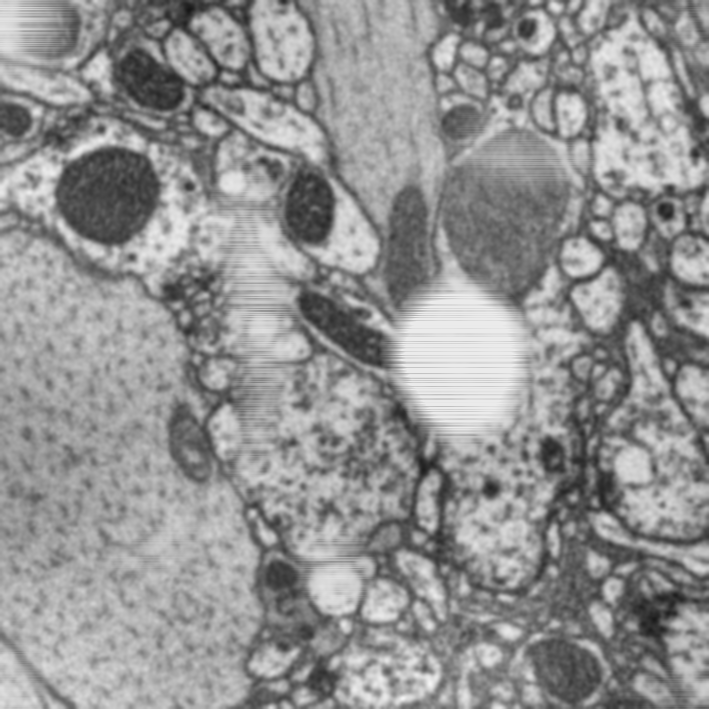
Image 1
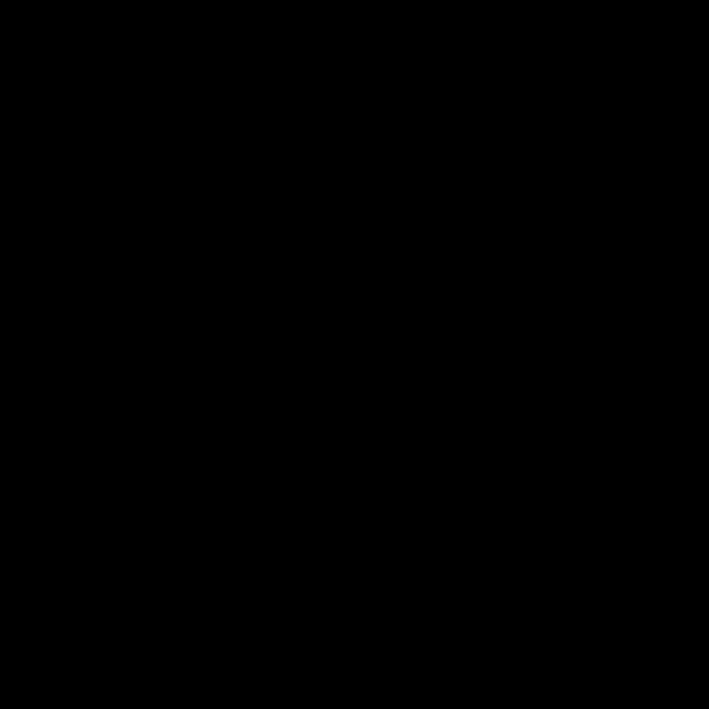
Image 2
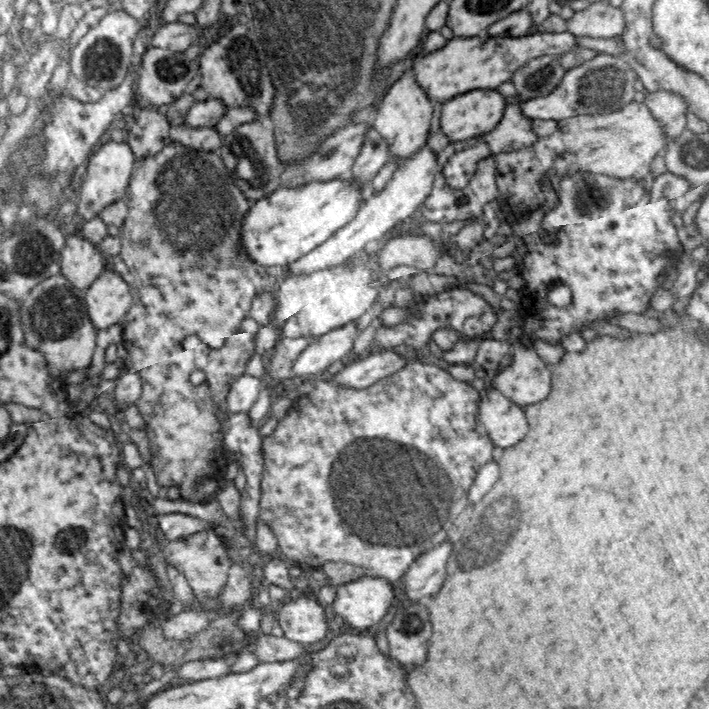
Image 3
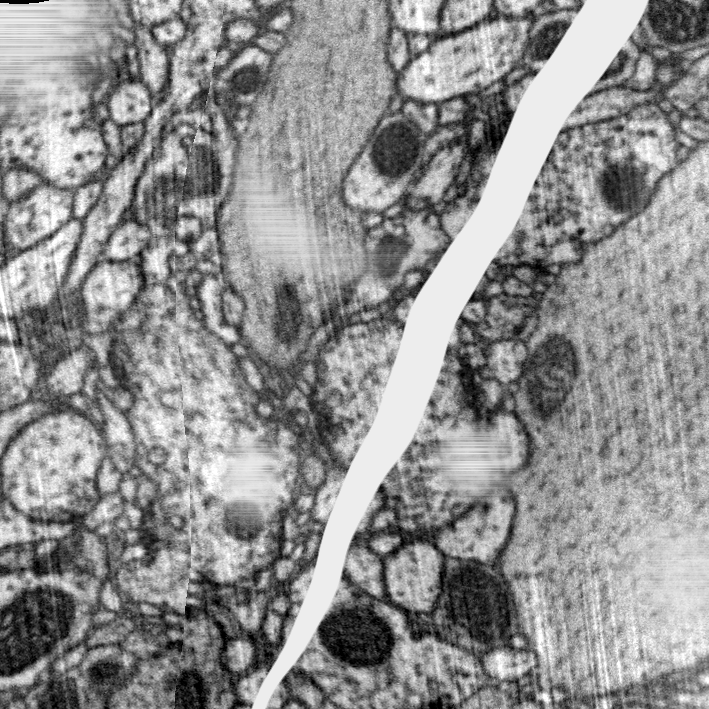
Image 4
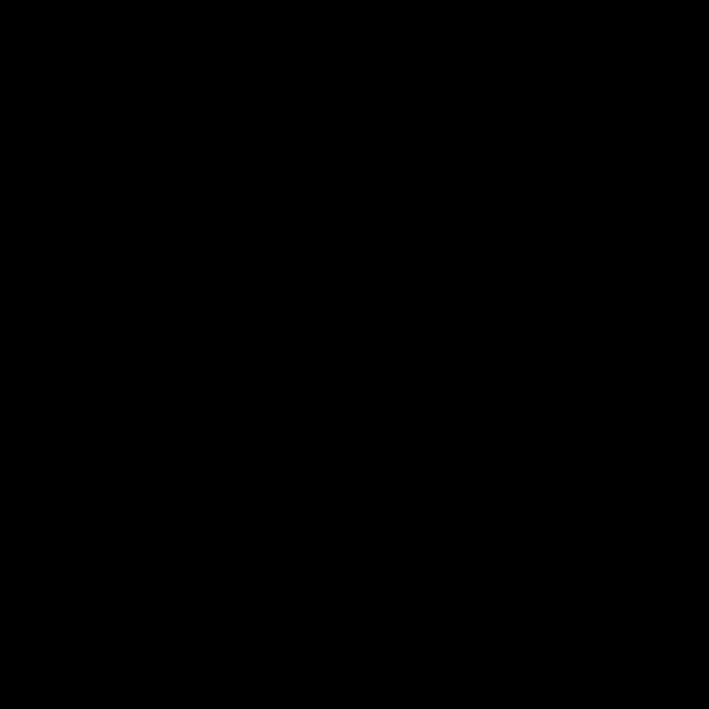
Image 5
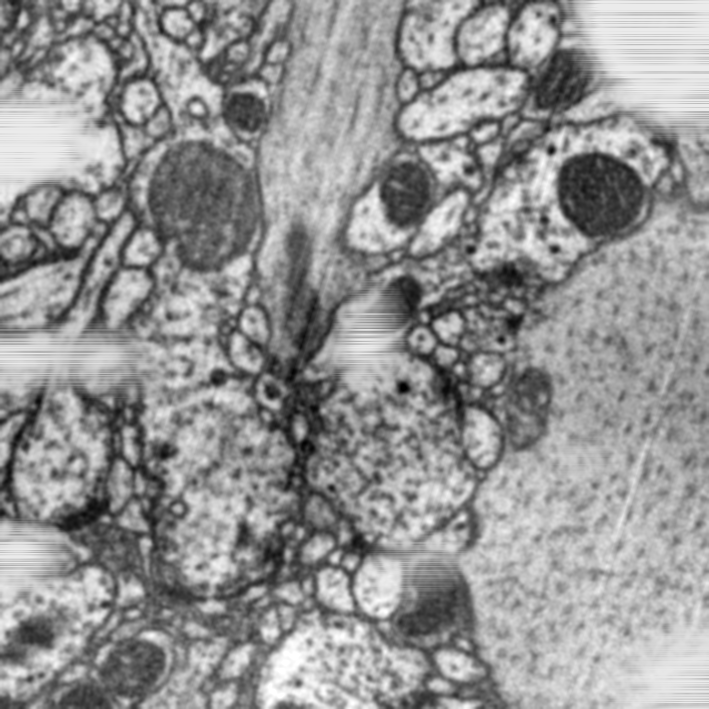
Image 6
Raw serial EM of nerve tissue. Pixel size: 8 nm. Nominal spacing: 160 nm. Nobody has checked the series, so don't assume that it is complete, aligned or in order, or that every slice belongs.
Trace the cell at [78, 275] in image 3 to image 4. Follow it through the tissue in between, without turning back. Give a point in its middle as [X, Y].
[32, 221]

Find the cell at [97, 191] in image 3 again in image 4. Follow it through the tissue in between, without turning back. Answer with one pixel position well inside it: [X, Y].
[130, 105]

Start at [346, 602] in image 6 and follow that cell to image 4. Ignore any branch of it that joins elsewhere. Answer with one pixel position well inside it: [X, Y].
[363, 568]

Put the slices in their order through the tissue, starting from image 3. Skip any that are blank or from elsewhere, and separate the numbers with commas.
3, 1, 6, 4

